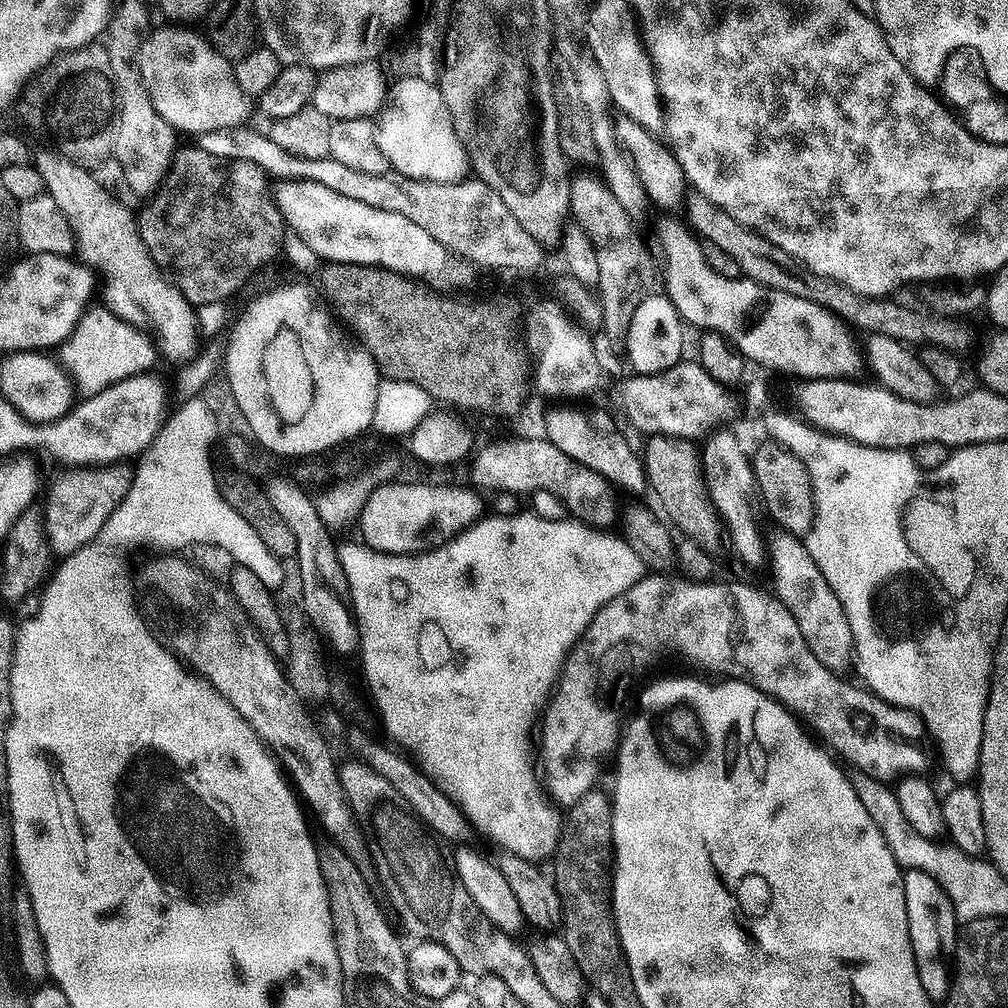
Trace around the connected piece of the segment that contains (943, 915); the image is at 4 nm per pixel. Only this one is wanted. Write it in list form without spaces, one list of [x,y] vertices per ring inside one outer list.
[[[907,869],[904,872],[904,893],[906,894],[906,922],[910,926],[910,946],[914,946],[914,962],[918,966],[918,982],[922,982],[922,990],[933,1002],[944,1002],[948,999],[948,991],[952,985],[954,953],[958,939],[958,921],[954,914],[954,906],[930,878],[922,870]]]

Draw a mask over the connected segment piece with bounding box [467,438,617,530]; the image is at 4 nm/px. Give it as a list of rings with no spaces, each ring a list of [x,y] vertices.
[[[546,438],[540,440],[518,440],[502,444],[490,444],[471,457],[467,465],[471,487],[484,494],[515,492],[531,494],[538,490],[550,490],[566,507],[569,517],[575,518],[589,528],[608,530],[616,520],[616,496],[611,484],[602,474],[574,462],[570,454],[562,454]]]

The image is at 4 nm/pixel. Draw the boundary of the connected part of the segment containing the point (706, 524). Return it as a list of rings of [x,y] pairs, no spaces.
[[[648,436],[645,441],[642,459],[651,495],[660,499],[665,514],[684,531],[685,537],[712,546],[719,536],[721,539],[722,525],[716,507],[708,496],[708,487],[704,484],[697,445],[692,445],[695,443],[683,436]]]

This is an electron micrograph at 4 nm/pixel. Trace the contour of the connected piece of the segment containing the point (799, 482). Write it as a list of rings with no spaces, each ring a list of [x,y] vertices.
[[[775,442],[760,444],[751,453],[752,473],[756,479],[759,499],[768,512],[791,536],[807,537],[816,520],[816,499],[812,493],[810,474],[806,466],[788,448]]]

